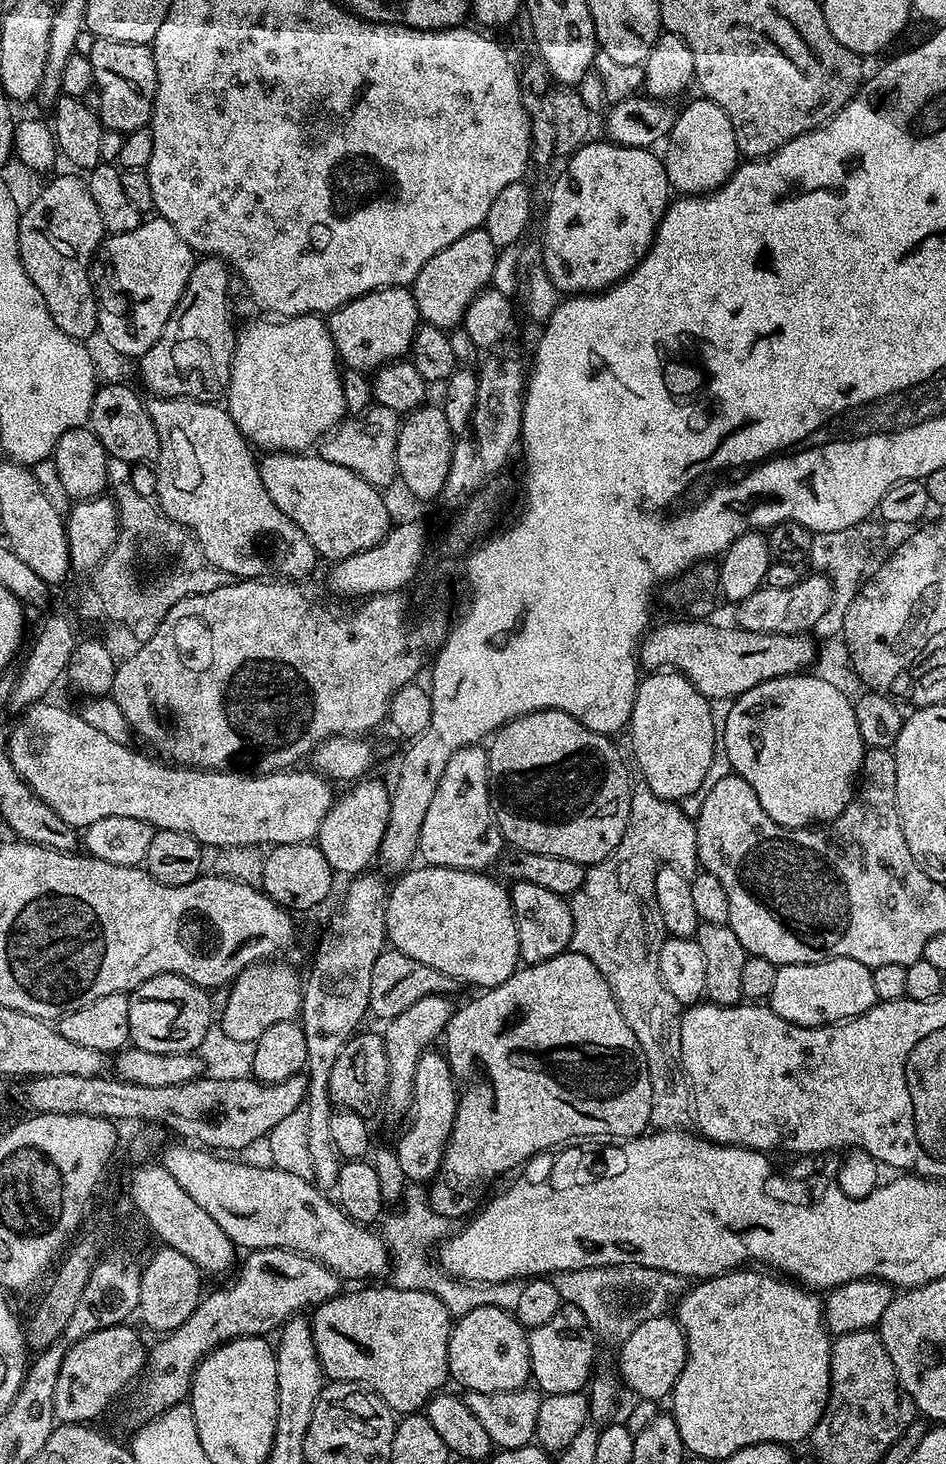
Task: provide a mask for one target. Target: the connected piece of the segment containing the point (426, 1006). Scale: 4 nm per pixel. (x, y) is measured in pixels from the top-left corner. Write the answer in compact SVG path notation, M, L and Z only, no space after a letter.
M432 995L418 999L408 1010L387 1021L382 1035L388 1063L388 1092L384 1095L383 1111L392 1120L403 1121L409 1115L414 1094L414 1072L418 1070L418 1058L433 1047L436 1039L445 1035L448 1019L452 1017L454 1004L447 995Z

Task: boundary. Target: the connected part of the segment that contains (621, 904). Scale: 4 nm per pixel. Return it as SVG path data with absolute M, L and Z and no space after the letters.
M636 774L631 777L632 781L632 793L630 794L630 818L628 819L628 825L626 830L622 834L622 842L618 842L618 846L610 855L605 858L602 862L591 865L584 873L584 884L579 888L579 890L570 897L570 903L572 906L572 913L574 914L574 932L572 934L572 946L571 951L582 954L586 958L590 958L590 962L594 962L594 966L598 966L598 970L602 974L602 978L606 978L606 982L610 986L610 990L614 994L614 998L618 1002L618 1010L622 1010L622 1018L626 1018L626 1022L630 1025L630 1030L634 1030L634 1038L638 1038L638 1042L642 1046L644 1057L647 1058L647 1064L649 1066L649 1071L654 1073L652 1077L652 1094L651 1094L651 1114L650 1114L650 1126L656 1130L676 1130L683 1127L686 1120L686 1114L691 1111L690 1094L687 1089L682 1088L682 1090L674 1090L672 1084L667 1077L666 1071L661 1070L662 1064L666 1063L668 1056L666 1053L662 1052L660 1044L663 1042L666 1036L666 1024L672 1023L672 1025L679 1019L682 1012L682 1006L674 994L666 990L666 986L662 982L662 974L658 970L658 954L662 950L664 941L666 939L666 933L660 922L660 913L656 911L656 905L654 903L653 897L649 895L649 886L654 882L656 877L656 869L661 866L671 866L674 868L679 868L681 870L687 869L688 860L695 861L697 859L696 855L696 821L693 817L685 814L680 806L677 806L673 801L670 800L660 800L655 796L655 794L648 788L648 783L646 778L642 778L640 775Z

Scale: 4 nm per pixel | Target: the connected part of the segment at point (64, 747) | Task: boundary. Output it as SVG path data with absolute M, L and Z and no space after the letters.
M48 703L33 704L21 715L24 717L13 726L8 736L6 751L12 765L31 786L34 794L38 794L42 802L49 804L64 822L77 830L84 830L99 819L117 816L138 818L156 830L165 828L190 834L201 846L212 847L212 850L247 844L306 844L315 841L316 832L322 826L322 818L326 818L334 803L333 785L315 770L281 770L243 776L233 770L173 766L151 755L143 756L135 752L135 747L106 738L106 734L94 730L90 722L82 719L79 711L71 712L60 704Z

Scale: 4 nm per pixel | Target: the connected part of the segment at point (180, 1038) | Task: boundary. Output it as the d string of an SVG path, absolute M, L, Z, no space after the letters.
M169 972L165 976L155 976L132 989L130 1002L130 1040L135 1047L154 1054L178 1054L179 1052L196 1052L202 1045L209 1029L213 1027L212 1000L205 989L191 984L185 976L175 976Z

